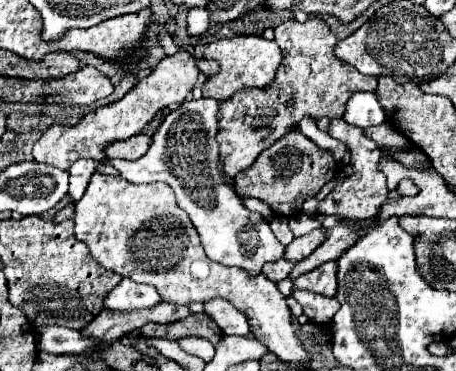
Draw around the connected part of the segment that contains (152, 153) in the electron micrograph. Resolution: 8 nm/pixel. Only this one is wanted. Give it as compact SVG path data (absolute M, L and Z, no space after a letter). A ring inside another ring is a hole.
M199 98L199 100L187 100L177 110L173 110L161 126L155 130L153 138L167 138L167 140L153 140L147 154L135 162L127 160L111 160L115 168L121 170L121 176L127 178L133 184L143 182L165 182L173 188L177 196L177 204L189 214L193 226L197 228L201 236L201 246L205 248L205 254L209 260L227 264L227 266L241 266L251 274L259 274L261 266L265 262L275 262L283 256L285 246L273 236L269 224L255 212L249 212L241 198L235 192L235 186L225 180L225 176L219 172L219 102L215 98Z

